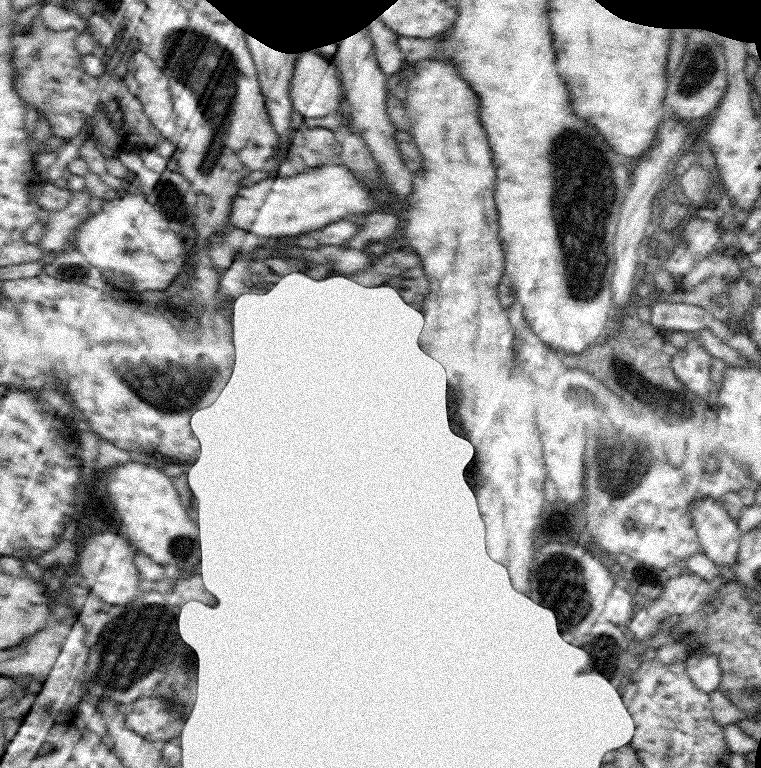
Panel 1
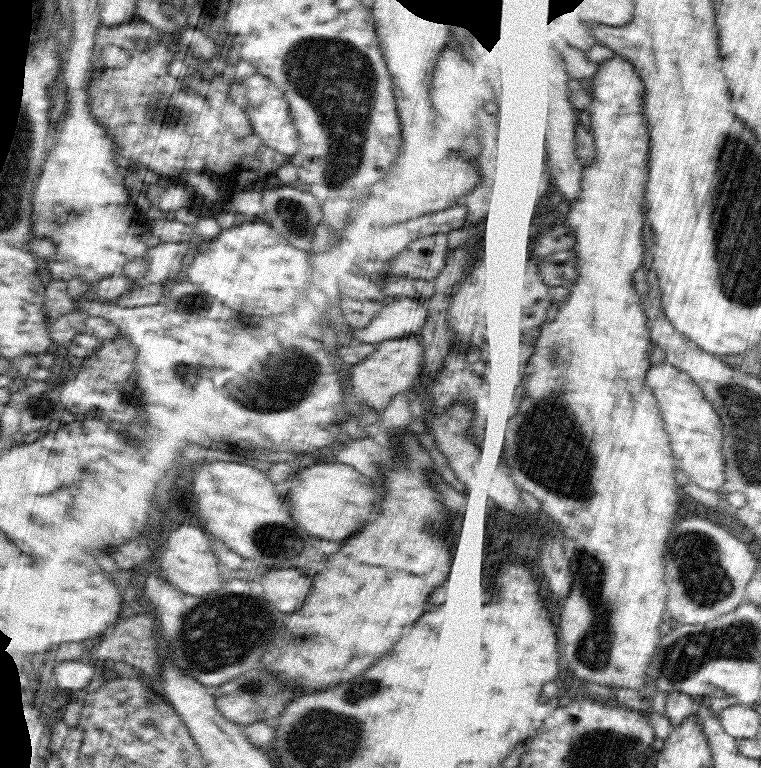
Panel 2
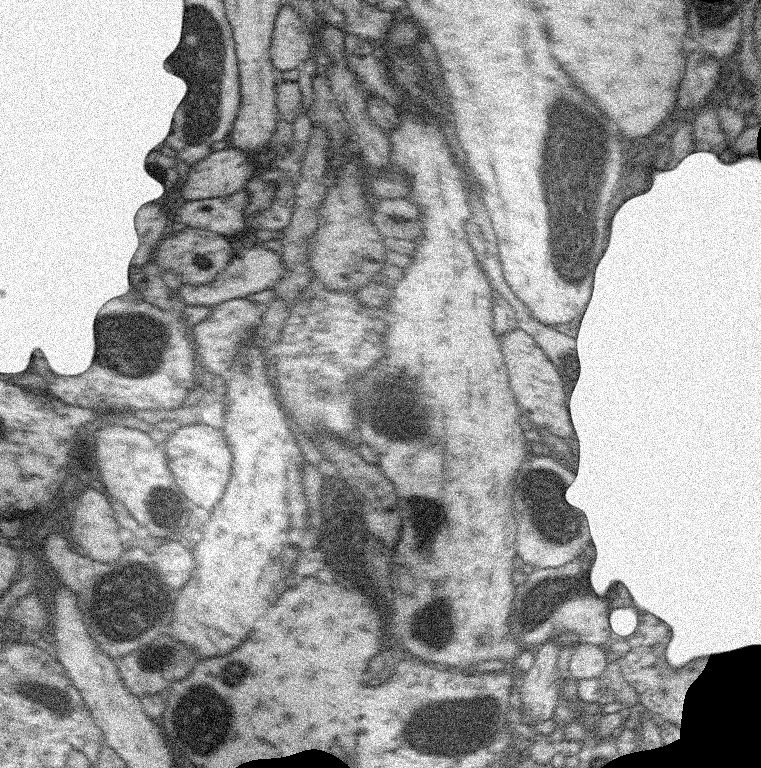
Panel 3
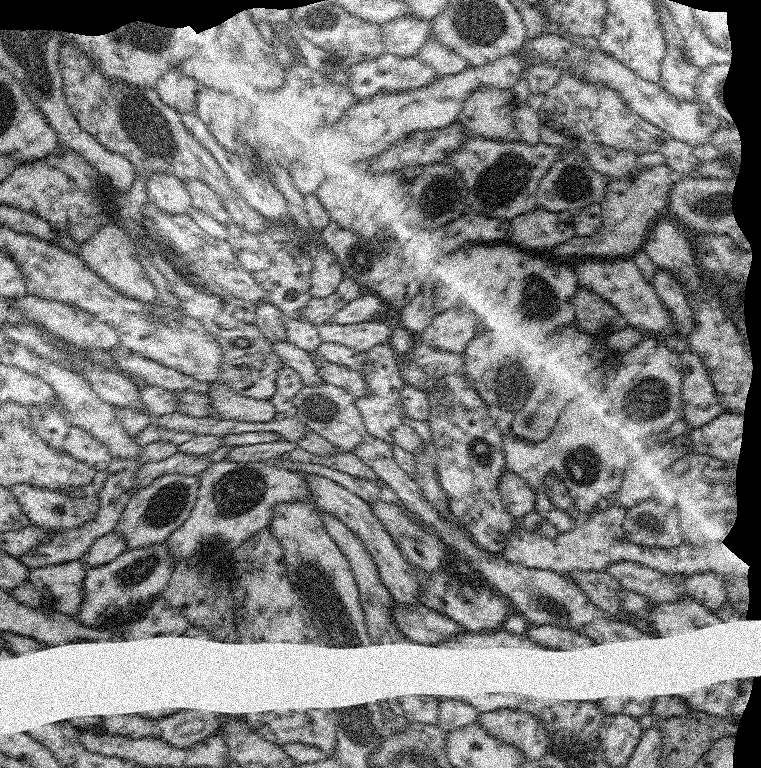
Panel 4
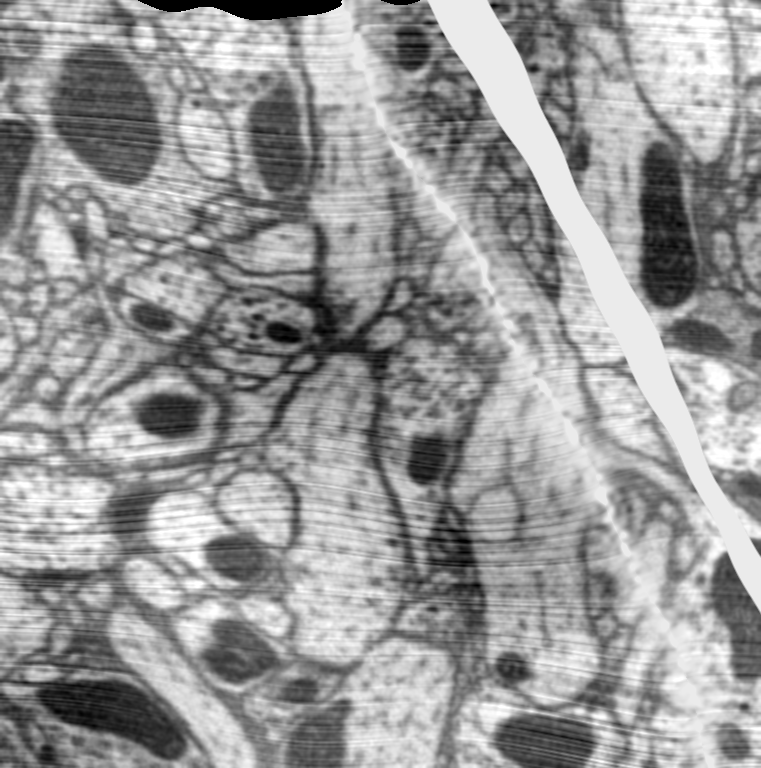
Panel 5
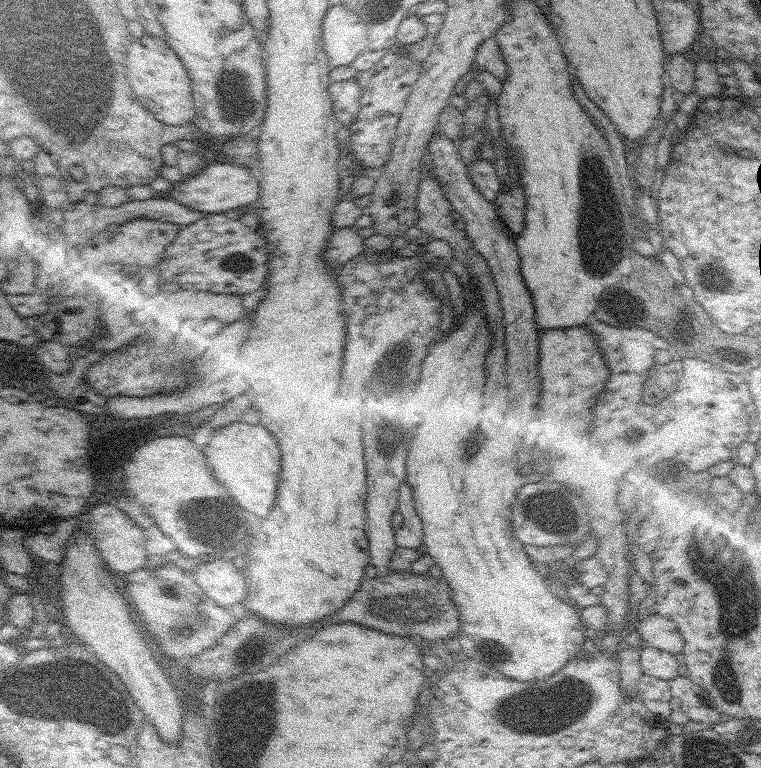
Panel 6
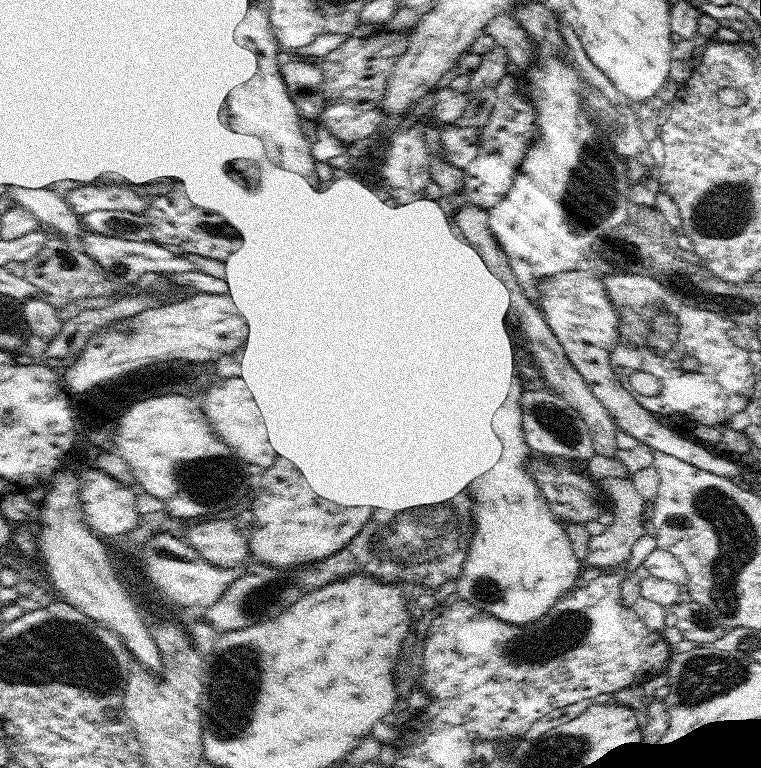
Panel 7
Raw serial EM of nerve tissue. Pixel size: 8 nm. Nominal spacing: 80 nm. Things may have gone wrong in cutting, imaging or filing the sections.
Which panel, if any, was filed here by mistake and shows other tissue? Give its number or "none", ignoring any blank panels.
4

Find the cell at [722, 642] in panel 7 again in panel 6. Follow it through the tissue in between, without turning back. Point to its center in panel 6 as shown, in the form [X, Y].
[757, 737]

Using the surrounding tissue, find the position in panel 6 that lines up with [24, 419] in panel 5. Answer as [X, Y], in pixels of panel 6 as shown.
[23, 366]

